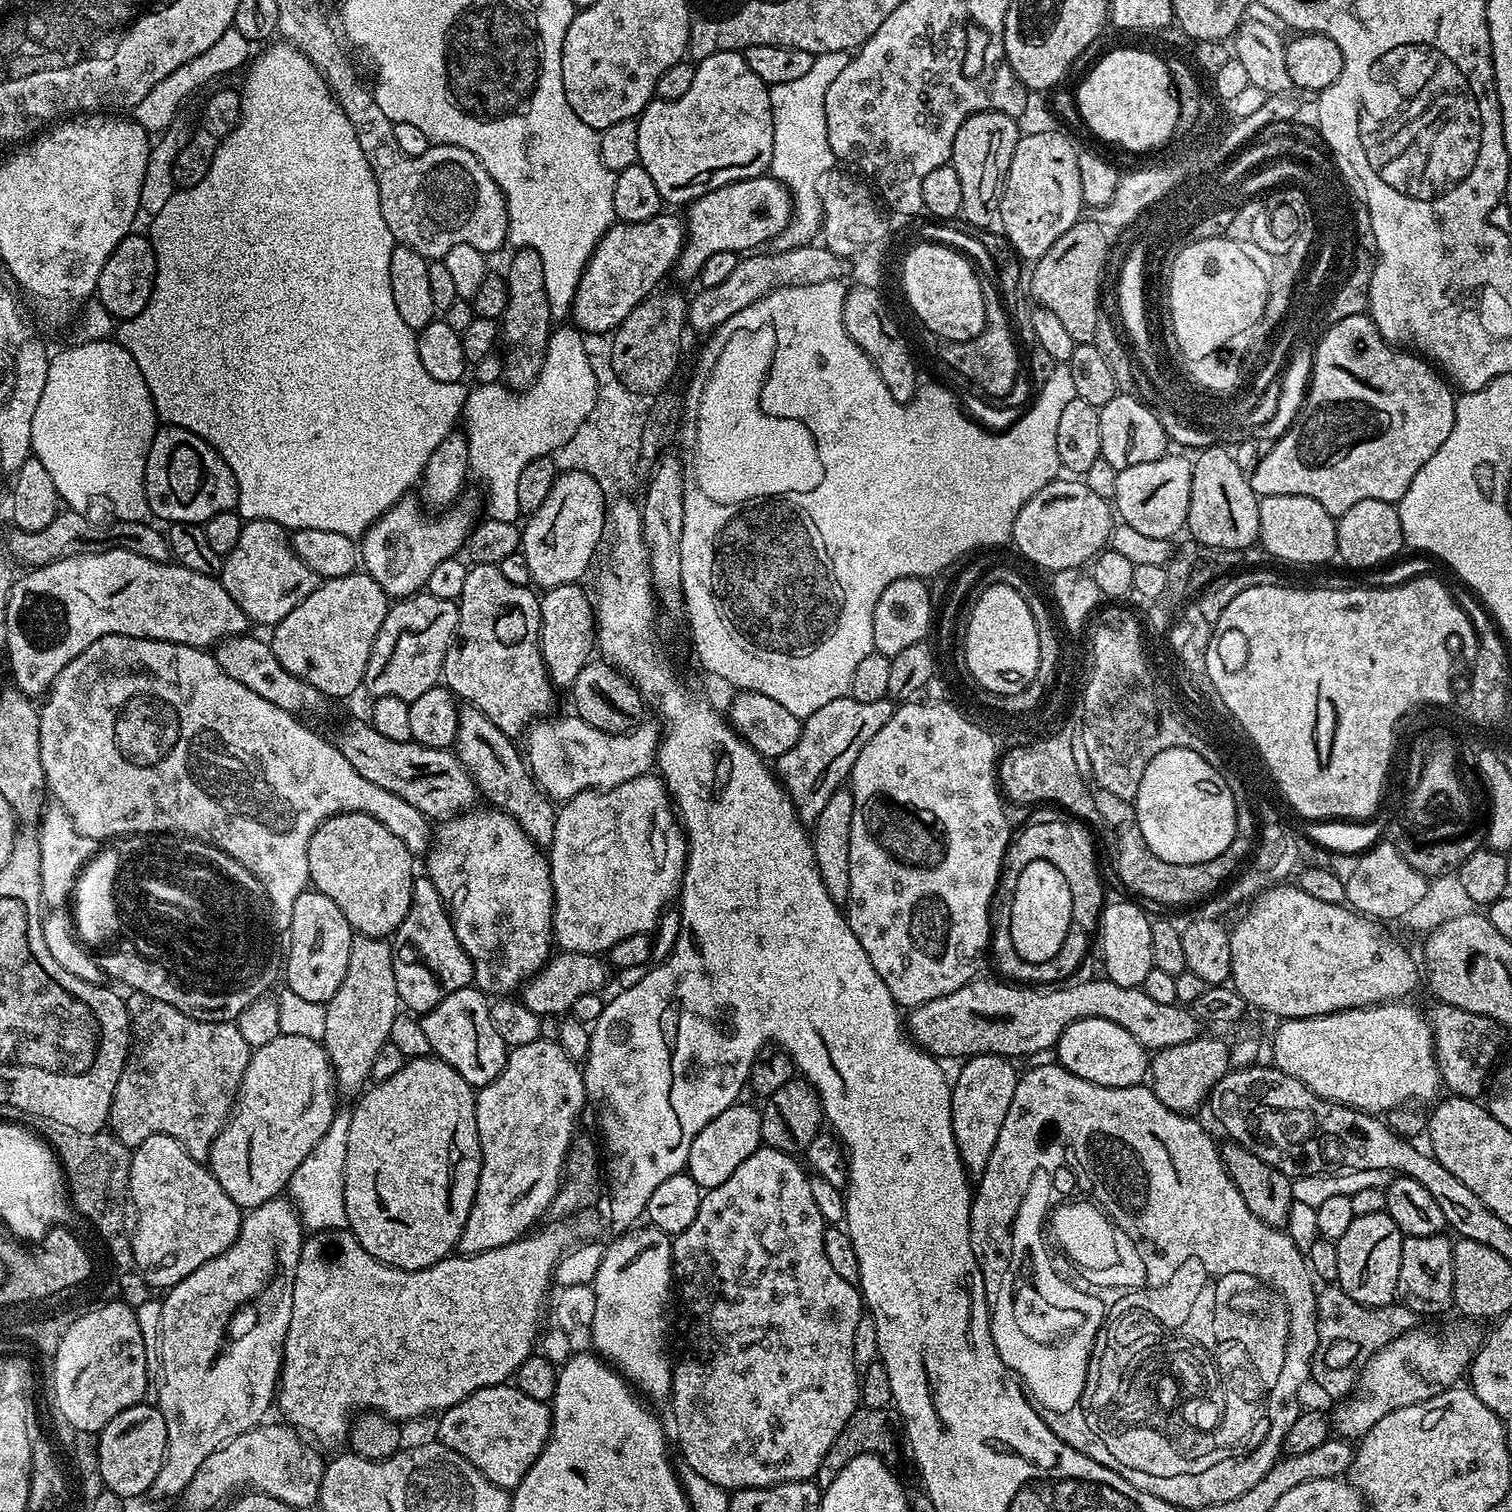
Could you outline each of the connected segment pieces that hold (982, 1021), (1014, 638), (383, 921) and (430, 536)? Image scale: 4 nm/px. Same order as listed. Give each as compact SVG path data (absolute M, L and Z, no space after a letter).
M977 978L954 990L954 994L934 998L911 1009L906 1016L906 1032L917 1048L937 1058L967 1058L987 1052L1005 1058L1030 1058L1047 1048L1055 1049L1060 1035L1074 1022L1086 1018L1106 1018L1122 1026L1122 1030L1146 1050L1182 1046L1182 1042L1190 1042L1201 1035L1201 1021L1187 1007L1179 1003L1165 1006L1162 1002L1153 1002L1143 987L1118 986L1110 979L1099 979L1045 990L1040 986L1017 986L999 979Z
M989 583L989 588L976 600L968 625L964 628L963 667L975 678L984 692L994 695L1017 695L1036 683L1039 662L1038 631L1035 629L1034 616L1030 612L1026 598L1006 583Z
M341 812L338 816L329 816L318 830L314 830L308 847L308 878L315 891L326 894L326 898L342 910L353 933L370 938L388 938L410 910L414 879L412 860L414 853L405 846L402 838L398 838L398 834L390 834L382 822L364 812Z
M412 494L405 495L403 500L399 500L397 504L390 510L386 510L381 514L374 523L365 530L362 539L358 544L358 556L362 561L363 571L374 578L374 582L378 582L378 586L389 598L403 598L405 596L414 596L427 585L430 573L434 571L434 566L438 566L438 562L446 562L453 559L457 555L456 552L465 547L469 541L469 533L474 527L474 519L464 508L456 508L458 506L449 507L447 510L441 511L437 520L431 520L426 513L420 509L421 501L415 500Z

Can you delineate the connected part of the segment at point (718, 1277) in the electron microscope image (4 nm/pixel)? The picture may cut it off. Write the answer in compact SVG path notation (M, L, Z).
M762 1146L722 1186L709 1188L701 1195L698 1214L686 1230L671 1237L672 1241L672 1278L678 1289L678 1300L684 1303L686 1311L692 1315L692 1329L688 1332L688 1349L675 1361L672 1370L672 1390L670 1405L672 1416L676 1419L676 1440L680 1443L683 1463L693 1468L702 1478L714 1482L714 1486L725 1490L738 1488L769 1488L782 1482L812 1480L822 1458L833 1446L838 1434L861 1403L861 1373L854 1360L854 1330L862 1315L862 1297L855 1284L846 1282L830 1266L824 1249L824 1229L822 1214L810 1194L809 1173L795 1155Z

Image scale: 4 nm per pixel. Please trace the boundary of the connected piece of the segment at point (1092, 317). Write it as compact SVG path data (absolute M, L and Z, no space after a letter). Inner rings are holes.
M1095 218L1077 220L1040 260L1031 265L1032 296L1045 312L1054 314L1058 322L1077 344L1091 344L1097 329L1098 308L1101 300L1096 291L1096 280L1105 275L1104 253L1109 250L1109 234Z

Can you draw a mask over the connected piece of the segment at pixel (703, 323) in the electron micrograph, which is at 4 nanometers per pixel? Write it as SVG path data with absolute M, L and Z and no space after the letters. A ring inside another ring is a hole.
M806 246L774 254L756 252L737 261L733 273L721 285L699 289L697 295L689 299L688 323L698 332L710 334L728 321L734 314L744 310L756 300L767 296L778 288L792 287L794 285L820 285L830 280L845 279L847 271L838 270L836 264L828 258L831 253L826 247Z

